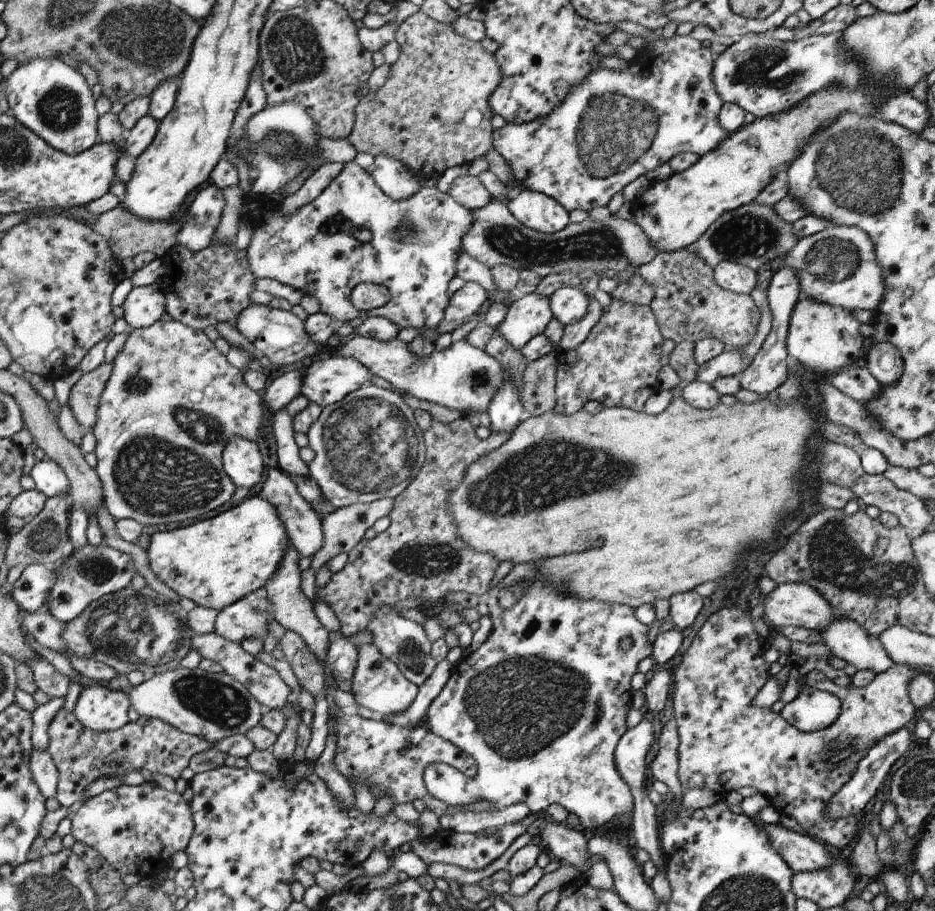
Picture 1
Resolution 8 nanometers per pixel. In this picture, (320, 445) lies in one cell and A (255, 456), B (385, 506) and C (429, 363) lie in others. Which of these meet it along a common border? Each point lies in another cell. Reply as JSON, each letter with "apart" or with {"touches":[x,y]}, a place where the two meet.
{"A":"apart","B":{"touches":[365,502]},"C":{"touches":[399,390]}}

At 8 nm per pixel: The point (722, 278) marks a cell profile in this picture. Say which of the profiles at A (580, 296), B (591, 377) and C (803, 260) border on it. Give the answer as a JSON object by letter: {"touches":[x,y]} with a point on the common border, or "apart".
{"A":"apart","B":"apart","C":"apart"}

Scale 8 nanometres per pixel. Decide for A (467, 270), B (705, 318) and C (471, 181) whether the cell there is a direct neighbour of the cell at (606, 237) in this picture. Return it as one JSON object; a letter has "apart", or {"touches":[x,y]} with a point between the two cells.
{"A":{"touches":[475,258]},"B":{"touches":[649,261]},"C":{"touches":[483,206]}}

